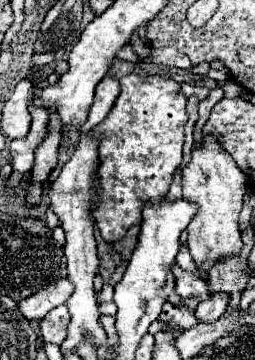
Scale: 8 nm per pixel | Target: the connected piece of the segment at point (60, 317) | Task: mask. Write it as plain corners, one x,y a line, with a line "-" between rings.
64,304
56,306
54,310
50,310
50,314
40,320
40,332
42,332
44,342
62,344
62,338
66,336
68,322
70,322
70,314
68,314

